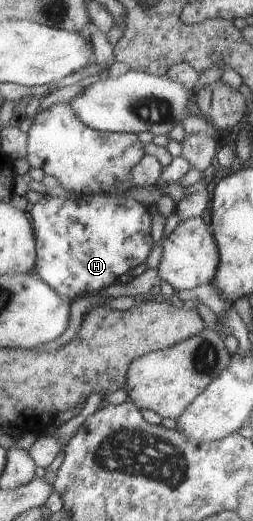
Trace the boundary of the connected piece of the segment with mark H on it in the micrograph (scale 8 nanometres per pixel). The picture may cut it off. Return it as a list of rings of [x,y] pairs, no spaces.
[[[81,194],[78,198],[63,199],[45,197],[31,209],[31,221],[36,240],[36,261],[34,273],[65,301],[74,302],[85,291],[97,293],[103,287],[116,284],[121,275],[146,262],[153,249],[152,217],[150,209],[123,195],[88,195]]]

